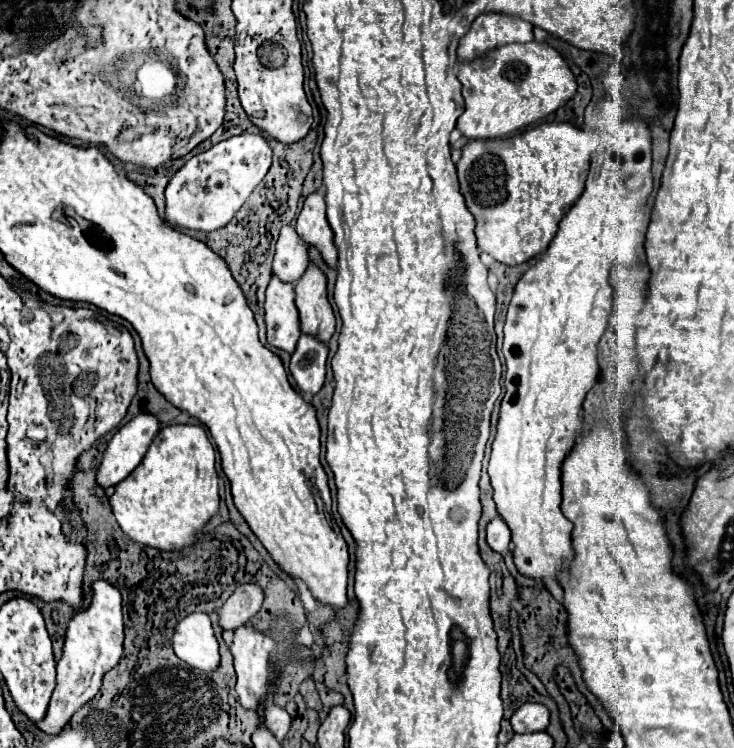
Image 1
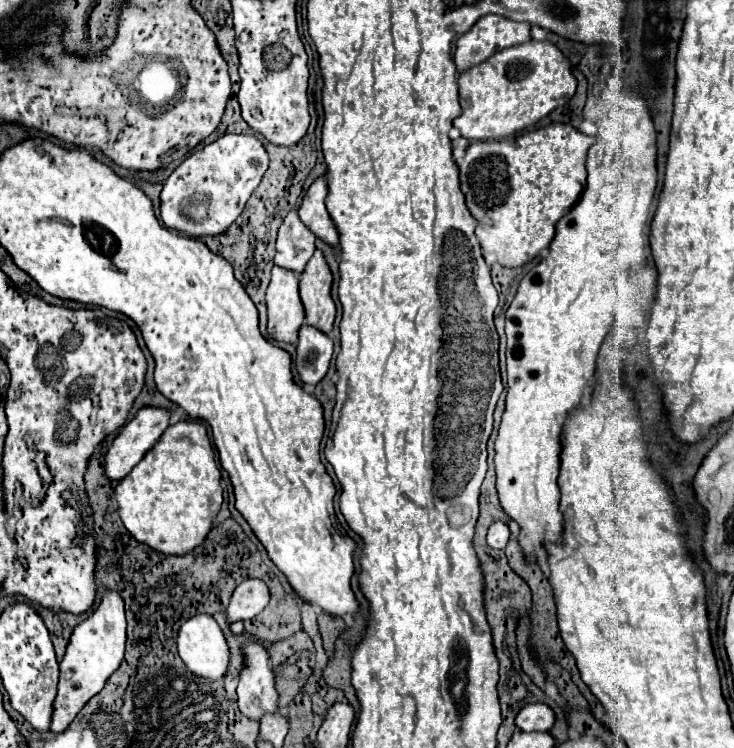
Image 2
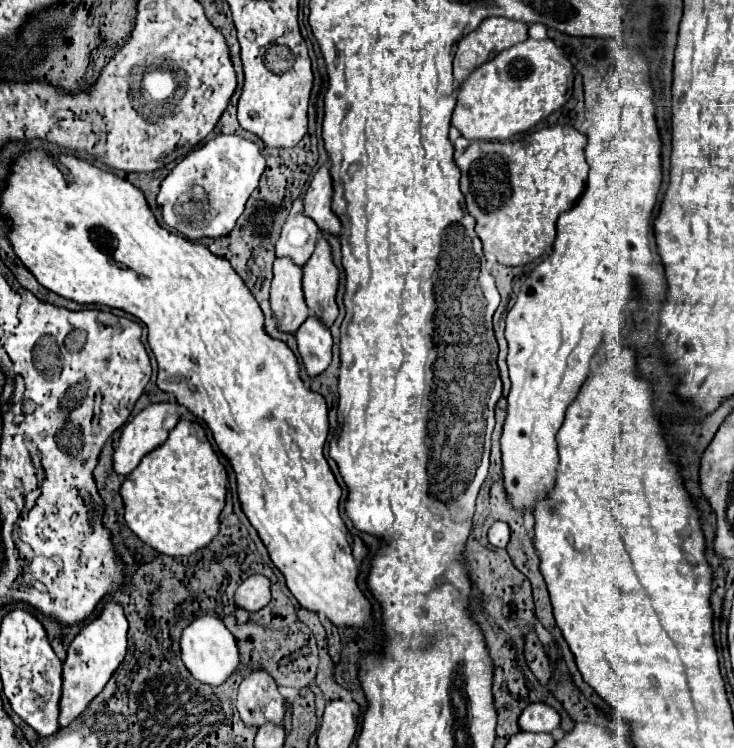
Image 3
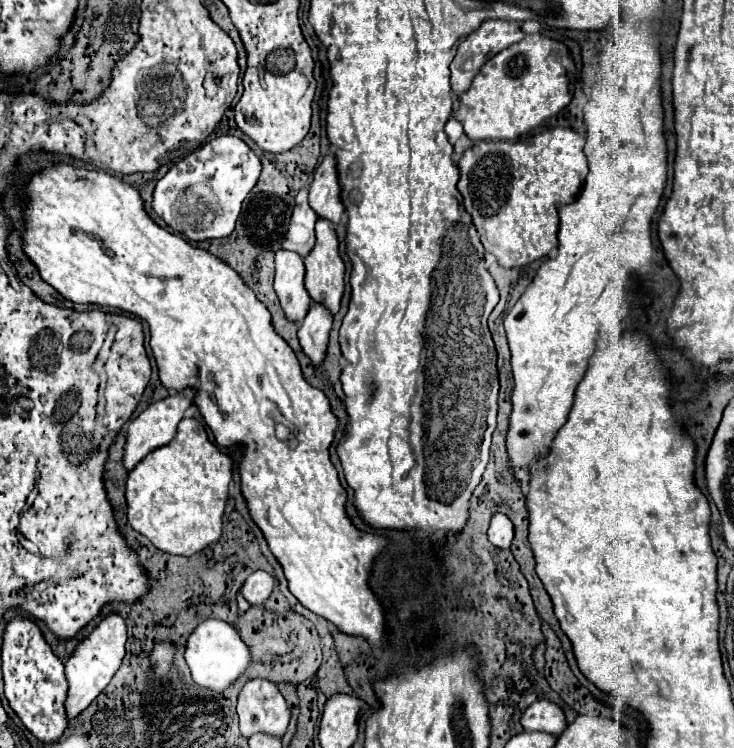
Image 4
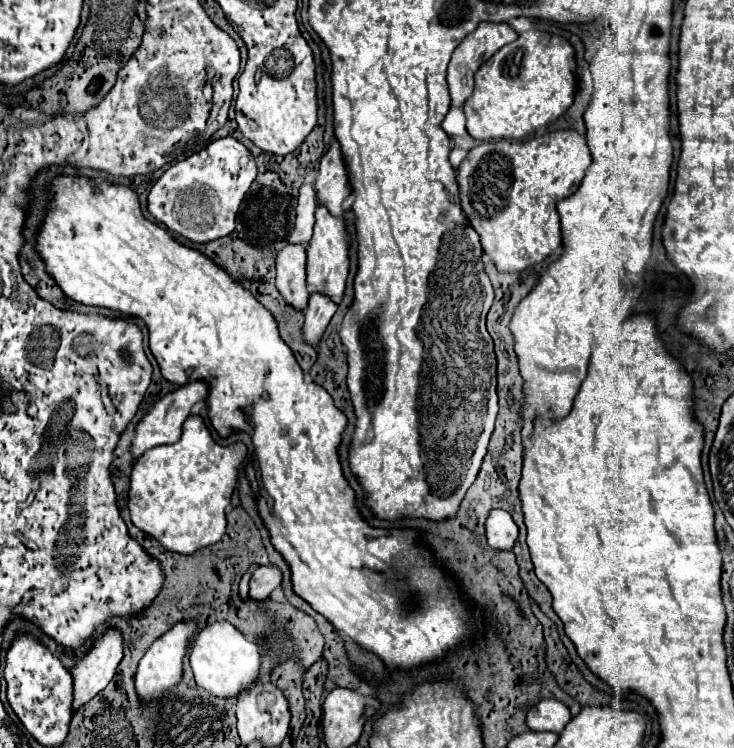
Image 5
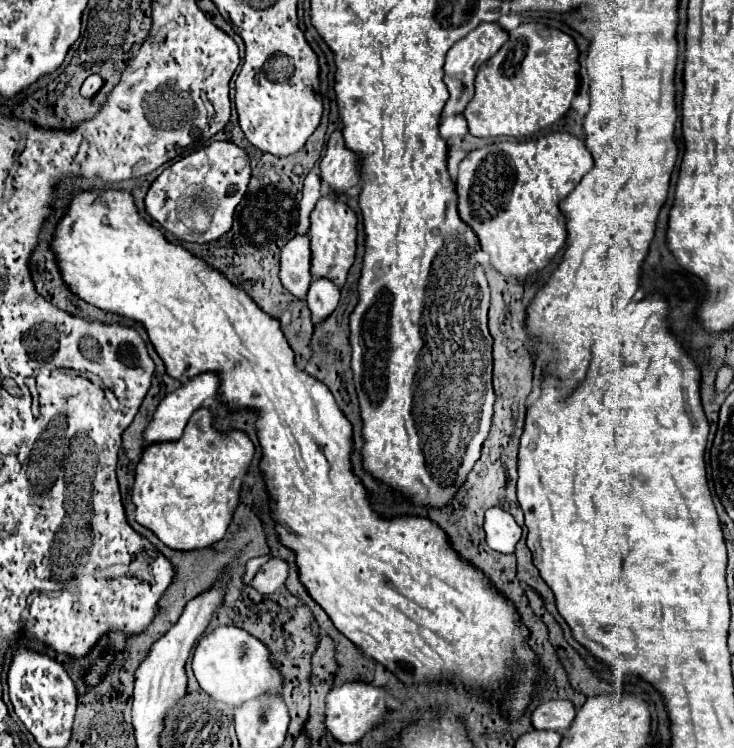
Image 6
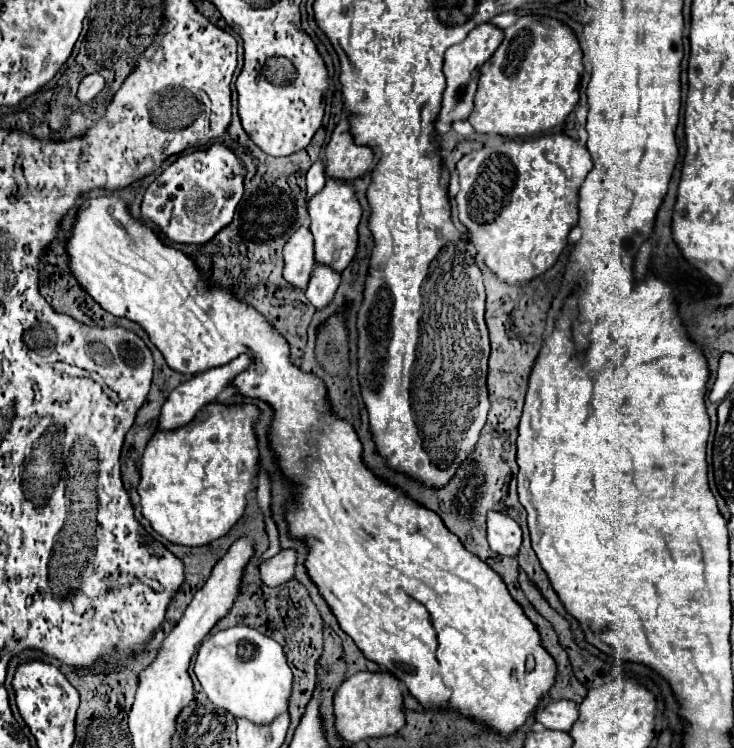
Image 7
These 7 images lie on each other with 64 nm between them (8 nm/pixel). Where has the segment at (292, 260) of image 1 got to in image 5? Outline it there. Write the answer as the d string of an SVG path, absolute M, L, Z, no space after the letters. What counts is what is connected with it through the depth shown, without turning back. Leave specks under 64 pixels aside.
M312 182L304 184L298 194L298 206L296 206L296 222L290 232L288 242L290 244L308 244L312 238L314 228L314 212L316 212L316 194L312 188Z

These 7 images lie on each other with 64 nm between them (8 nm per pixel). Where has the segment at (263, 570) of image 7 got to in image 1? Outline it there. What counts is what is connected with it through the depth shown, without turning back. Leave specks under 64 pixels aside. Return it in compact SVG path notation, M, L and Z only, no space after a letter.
M256 584L238 586L218 612L220 628L226 632L226 630L236 630L238 626L246 624L260 610L262 602L264 602L264 594L260 586Z

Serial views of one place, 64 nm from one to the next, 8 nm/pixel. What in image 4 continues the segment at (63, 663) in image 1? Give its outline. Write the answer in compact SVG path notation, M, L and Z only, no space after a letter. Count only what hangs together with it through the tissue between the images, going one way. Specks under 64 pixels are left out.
M110 612L94 630L80 640L66 662L66 680L68 680L68 698L66 698L66 716L68 720L76 718L88 704L108 686L114 672L120 668L124 658L126 644L126 622L118 612Z

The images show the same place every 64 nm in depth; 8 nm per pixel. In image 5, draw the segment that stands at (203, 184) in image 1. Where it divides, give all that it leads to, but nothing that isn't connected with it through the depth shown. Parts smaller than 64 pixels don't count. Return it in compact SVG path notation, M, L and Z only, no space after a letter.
M232 136L210 142L200 152L170 166L152 186L148 196L150 214L164 222L168 230L190 242L210 242L234 230L238 208L258 174L250 150Z

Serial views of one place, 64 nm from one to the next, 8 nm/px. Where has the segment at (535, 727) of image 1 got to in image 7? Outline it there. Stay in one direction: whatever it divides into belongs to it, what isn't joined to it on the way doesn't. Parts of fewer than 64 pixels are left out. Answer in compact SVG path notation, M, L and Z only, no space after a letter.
M572 700L548 702L544 708L540 708L536 712L536 720L544 728L568 732L574 726L574 722L578 720L578 706Z

